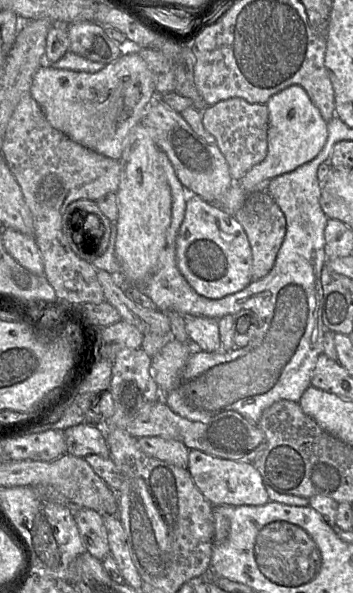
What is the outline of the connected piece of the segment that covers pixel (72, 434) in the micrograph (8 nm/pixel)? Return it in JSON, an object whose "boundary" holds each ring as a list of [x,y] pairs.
{"boundary":[[[84,422],[71,426],[64,430],[64,437],[68,454],[83,458],[89,454],[110,457],[106,436],[96,425]]]}

